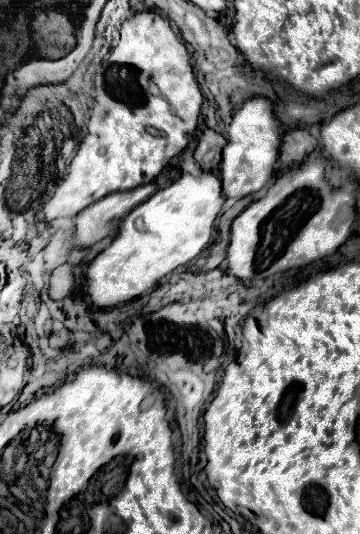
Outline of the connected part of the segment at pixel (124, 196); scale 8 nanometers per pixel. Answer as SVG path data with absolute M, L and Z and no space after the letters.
M146 183L130 191L120 191L120 193L110 193L108 197L88 205L88 209L80 211L76 215L76 225L74 225L74 237L78 247L90 247L92 243L104 239L110 235L122 217L126 217L136 205L144 203L150 195L154 195L158 185Z

